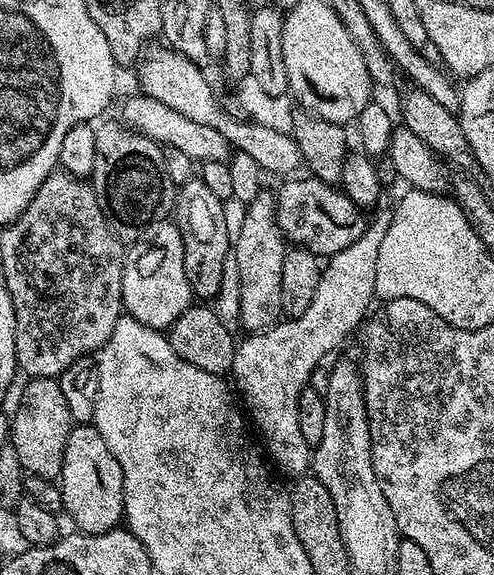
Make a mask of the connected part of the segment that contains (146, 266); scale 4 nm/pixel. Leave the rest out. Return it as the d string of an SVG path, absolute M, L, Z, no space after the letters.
M164 225L154 232L146 241L140 241L126 252L123 261L123 310L130 318L141 321L141 325L156 329L170 329L193 303L191 279L183 264L183 231L180 228Z

